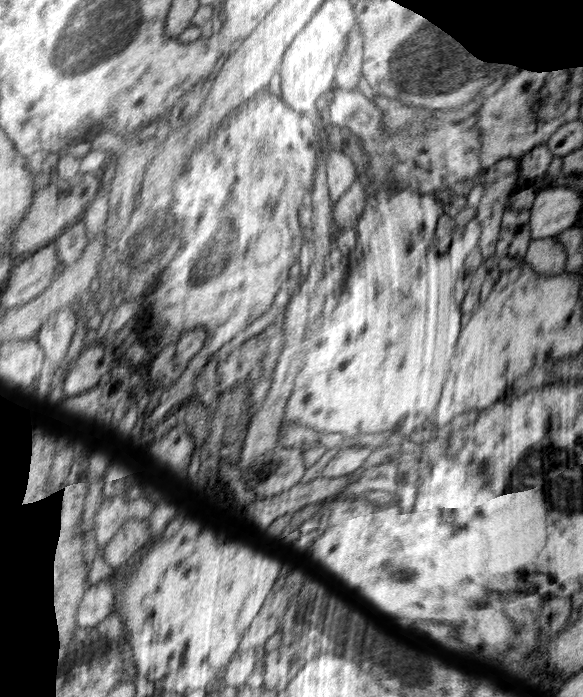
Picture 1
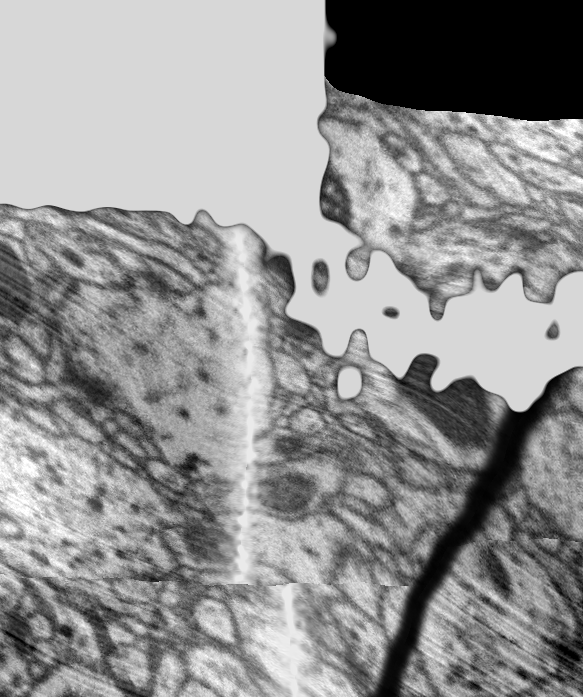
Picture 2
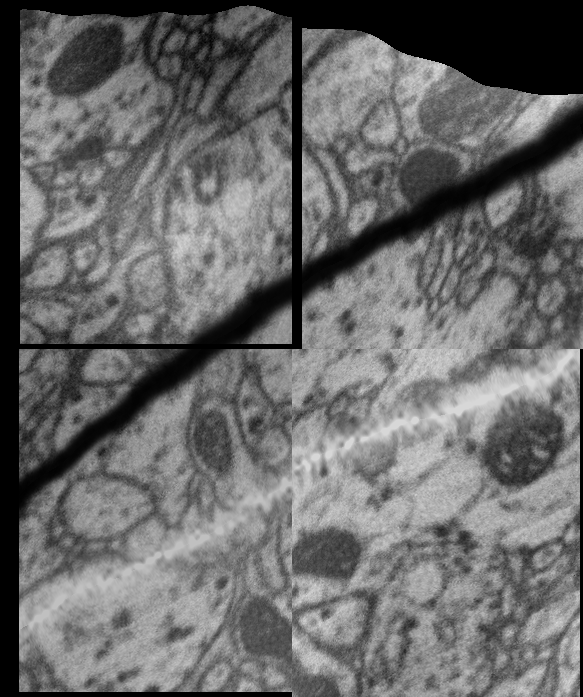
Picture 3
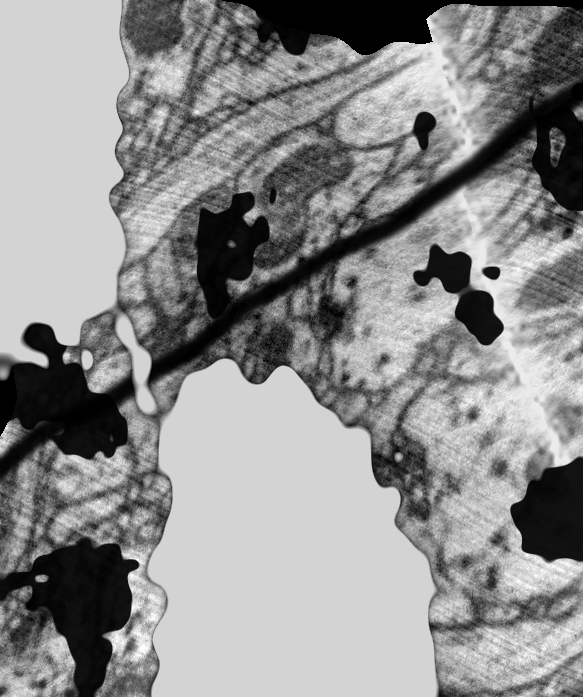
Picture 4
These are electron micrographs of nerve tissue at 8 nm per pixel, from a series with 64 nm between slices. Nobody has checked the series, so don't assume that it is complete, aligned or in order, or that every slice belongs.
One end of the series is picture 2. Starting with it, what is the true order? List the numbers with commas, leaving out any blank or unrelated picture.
2, 3, 1, 4

